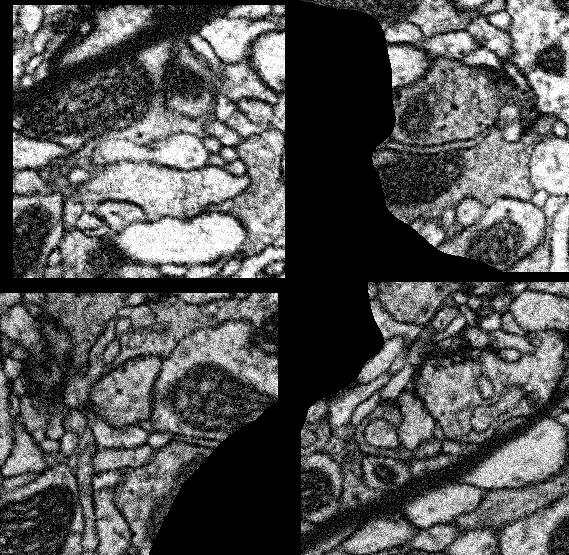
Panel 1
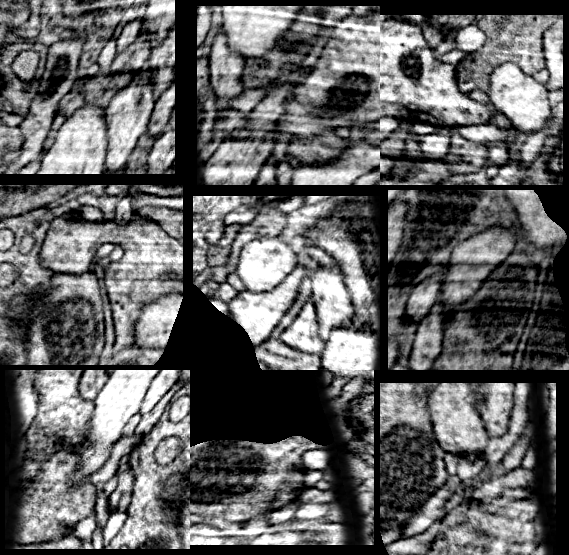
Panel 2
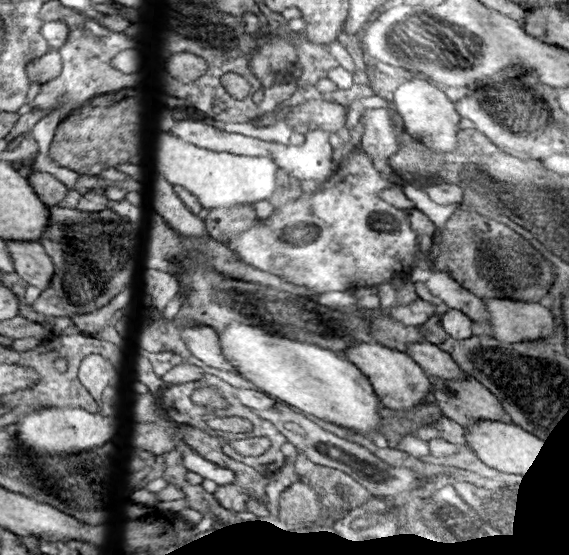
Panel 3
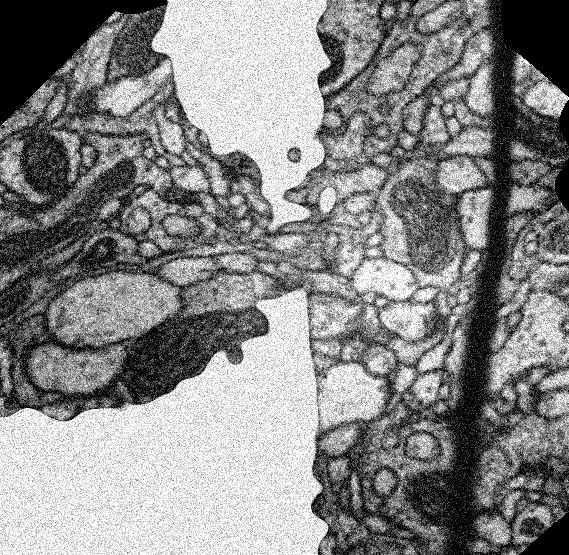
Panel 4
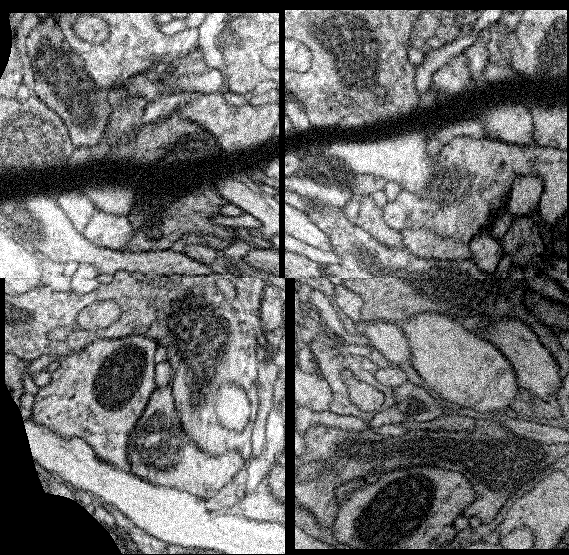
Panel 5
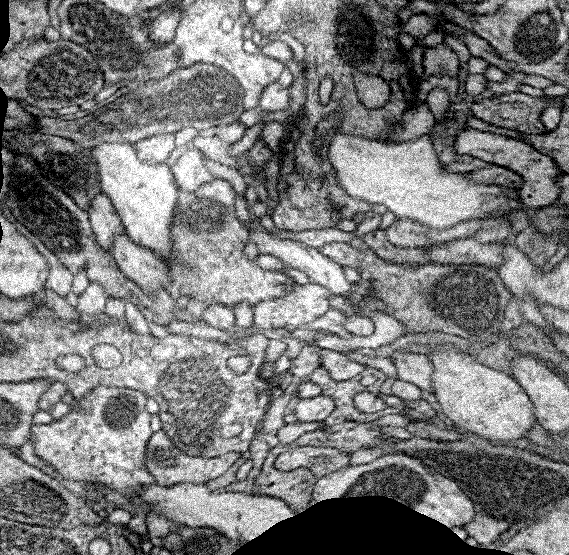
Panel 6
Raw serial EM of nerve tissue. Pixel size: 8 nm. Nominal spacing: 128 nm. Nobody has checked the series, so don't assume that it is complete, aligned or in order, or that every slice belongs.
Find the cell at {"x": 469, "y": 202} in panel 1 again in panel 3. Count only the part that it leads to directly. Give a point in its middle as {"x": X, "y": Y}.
{"x": 568, "y": 166}

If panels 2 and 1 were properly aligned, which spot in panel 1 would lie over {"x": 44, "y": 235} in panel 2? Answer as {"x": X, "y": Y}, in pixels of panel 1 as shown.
{"x": 120, "y": 368}

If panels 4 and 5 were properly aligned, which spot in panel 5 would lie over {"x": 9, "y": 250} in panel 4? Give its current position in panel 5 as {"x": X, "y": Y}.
{"x": 494, "y": 470}

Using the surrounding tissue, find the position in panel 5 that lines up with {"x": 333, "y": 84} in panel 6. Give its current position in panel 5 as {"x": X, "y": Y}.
{"x": 336, "y": 117}

